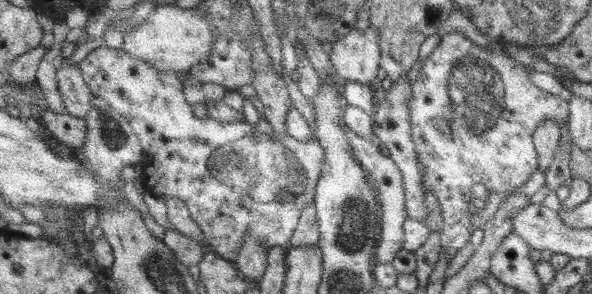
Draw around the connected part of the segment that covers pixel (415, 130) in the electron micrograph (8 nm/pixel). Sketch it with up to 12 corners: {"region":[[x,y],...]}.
{"region":[[445,33],[413,82],[414,149],[447,262],[471,186],[507,196],[568,102],[491,42]]}

